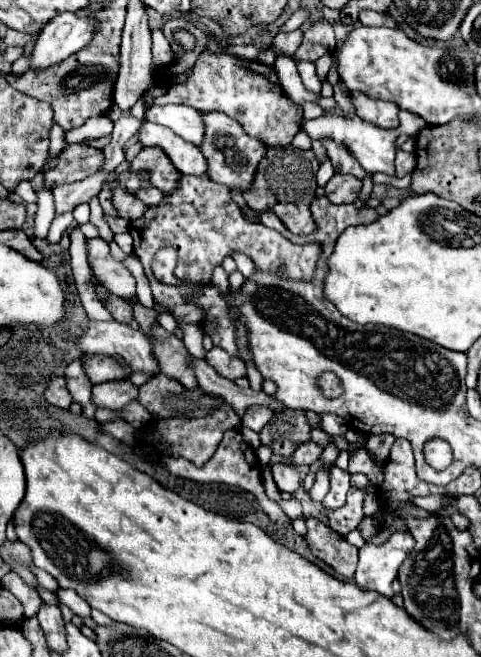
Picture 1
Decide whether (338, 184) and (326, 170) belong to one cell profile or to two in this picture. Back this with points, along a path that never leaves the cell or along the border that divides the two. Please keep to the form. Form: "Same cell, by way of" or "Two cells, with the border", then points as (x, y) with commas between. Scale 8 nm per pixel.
Two cells, with the border (324, 186), (329, 182), (329, 179), (331, 179), (331, 177), (333, 177), (333, 175), (336, 172)

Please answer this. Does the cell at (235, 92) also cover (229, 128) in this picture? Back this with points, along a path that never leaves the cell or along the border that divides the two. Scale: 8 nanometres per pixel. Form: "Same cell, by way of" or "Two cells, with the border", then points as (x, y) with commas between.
Two cells, with the border (200, 112), (222, 111), (231, 119), (238, 121), (249, 137), (259, 139), (266, 146)

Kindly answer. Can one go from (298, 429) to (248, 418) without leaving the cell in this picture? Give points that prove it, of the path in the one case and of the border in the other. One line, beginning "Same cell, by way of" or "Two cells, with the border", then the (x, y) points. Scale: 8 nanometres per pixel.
Two cells, with the border (260, 434), (260, 432), (263, 430), (263, 427), (274, 418), (275, 413)

